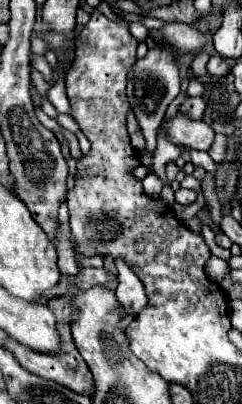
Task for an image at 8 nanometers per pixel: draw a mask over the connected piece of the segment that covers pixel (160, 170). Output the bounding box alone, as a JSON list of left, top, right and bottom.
[152,131,182,186]

